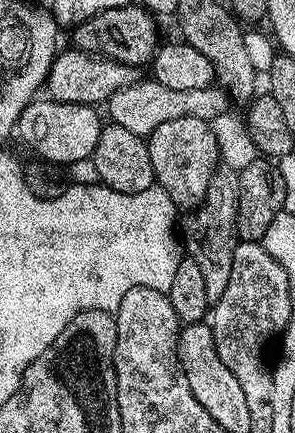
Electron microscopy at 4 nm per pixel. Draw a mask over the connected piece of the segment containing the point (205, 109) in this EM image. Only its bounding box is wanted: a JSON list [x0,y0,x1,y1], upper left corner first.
[107,77,231,137]

